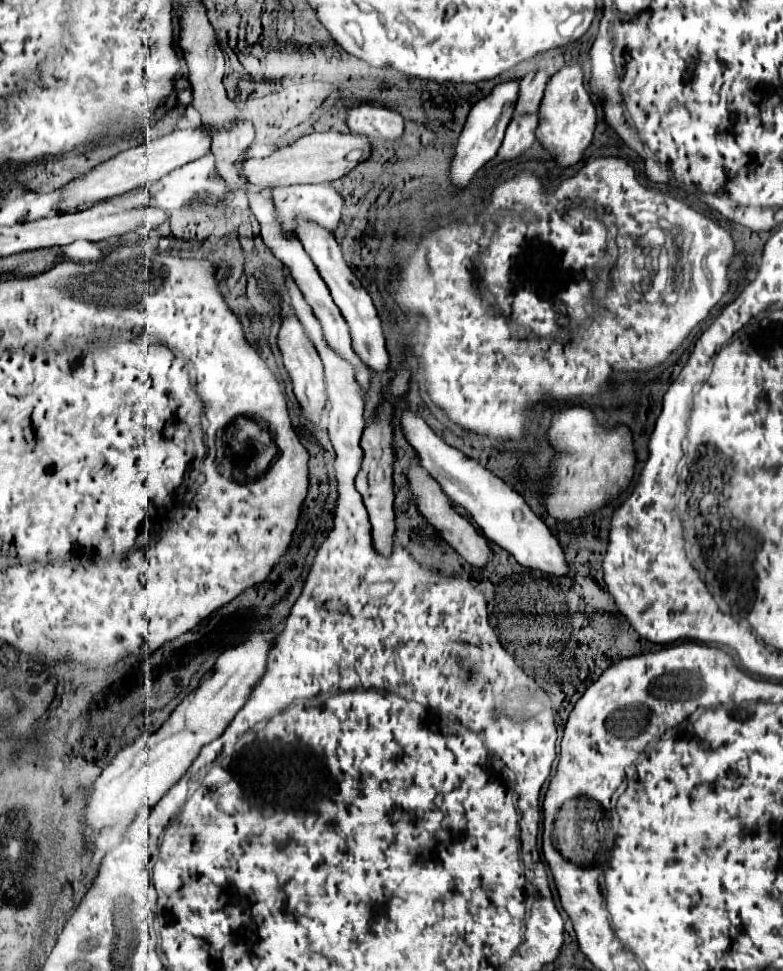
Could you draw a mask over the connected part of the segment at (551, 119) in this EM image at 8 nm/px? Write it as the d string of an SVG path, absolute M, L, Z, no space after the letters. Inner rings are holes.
M578 66L562 68L550 78L538 116L540 116L540 126L536 132L538 142L550 150L558 166L566 168L576 164L582 158L586 146L592 142L592 134L596 128L596 106L592 102L590 92L584 86L584 74Z

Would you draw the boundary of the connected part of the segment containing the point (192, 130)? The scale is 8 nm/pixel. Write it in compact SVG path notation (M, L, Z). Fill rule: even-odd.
M200 124L200 126L178 126L162 138L144 142L144 144L134 146L134 148L128 148L128 150L116 154L114 158L110 158L108 162L90 170L84 178L80 178L78 184L72 190L68 190L66 196L60 200L58 208L74 208L74 206L80 206L84 202L110 200L110 198L120 196L124 192L130 192L134 188L142 188L146 182L160 180L162 176L170 174L172 170L184 166L192 160L198 160L206 152L210 152L214 132L218 132L218 128L204 126L204 124Z

